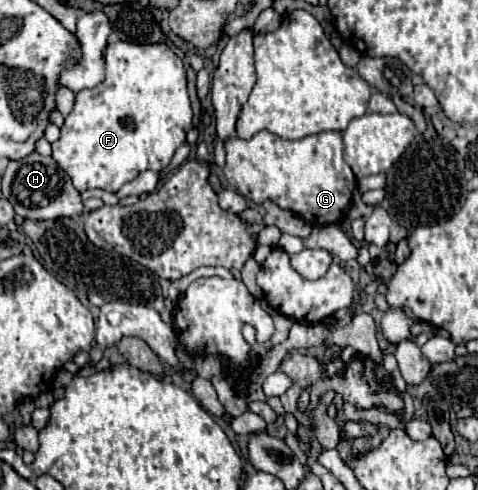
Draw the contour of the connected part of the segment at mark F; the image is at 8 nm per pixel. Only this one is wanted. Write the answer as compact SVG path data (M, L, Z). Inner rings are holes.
M115 42L105 48L105 80L95 88L75 94L75 104L61 126L61 136L53 142L53 160L71 176L73 186L83 192L87 188L101 188L107 192L119 192L119 188L131 182L139 172L163 170L177 146L185 142L185 134L191 128L191 104L187 96L187 80L181 58L167 44L129 44Z

